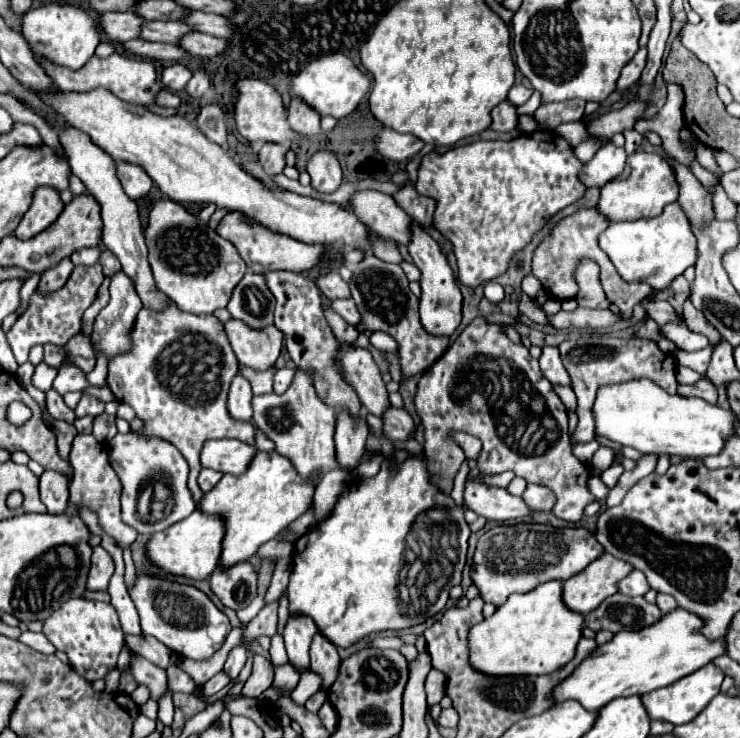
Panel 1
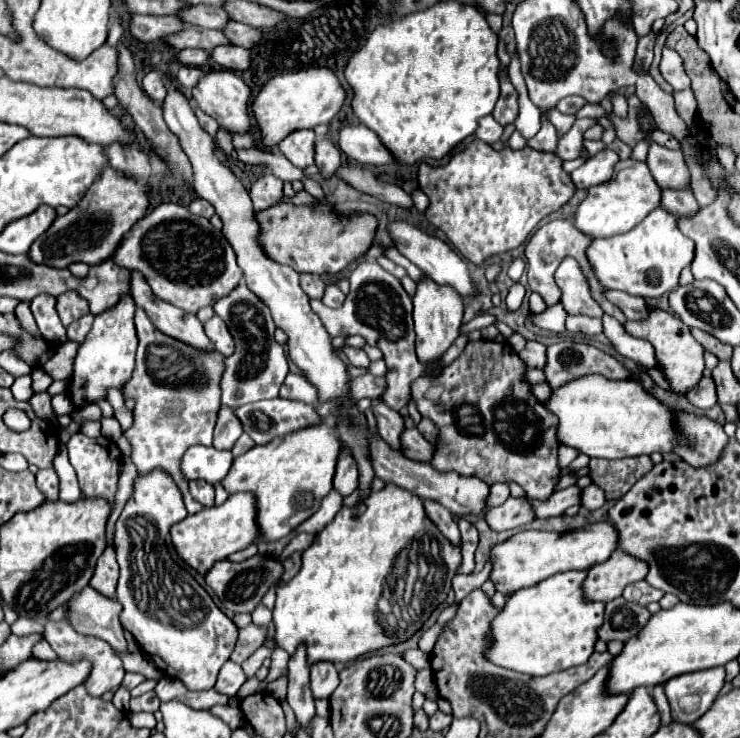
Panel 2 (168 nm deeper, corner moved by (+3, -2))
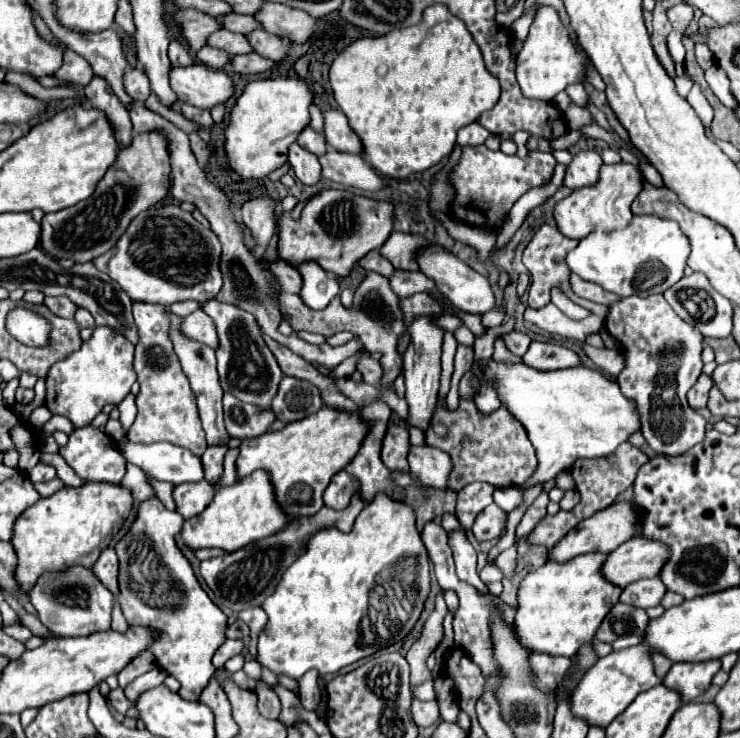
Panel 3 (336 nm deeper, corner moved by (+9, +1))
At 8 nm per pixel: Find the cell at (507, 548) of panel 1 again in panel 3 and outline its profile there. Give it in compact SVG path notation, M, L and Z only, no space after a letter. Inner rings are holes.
M615 502L609 508L595 512L593 516L585 518L577 528L573 528L553 550L551 550L551 560L555 562L567 562L577 554L587 554L587 552L603 552L609 554L615 548L619 548L623 542L629 538L637 536L641 532L641 512L633 502Z

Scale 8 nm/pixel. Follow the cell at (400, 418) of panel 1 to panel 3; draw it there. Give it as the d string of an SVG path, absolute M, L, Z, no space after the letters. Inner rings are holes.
M411 446L409 466L411 474L423 486L429 486L433 490L447 490L449 472L453 470L447 452L437 450L433 446Z

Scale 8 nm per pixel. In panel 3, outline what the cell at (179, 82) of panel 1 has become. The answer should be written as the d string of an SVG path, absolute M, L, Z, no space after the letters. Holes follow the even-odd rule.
M127 68L125 78L123 78L123 86L125 86L125 92L137 102L145 102L151 92L149 78L139 68Z

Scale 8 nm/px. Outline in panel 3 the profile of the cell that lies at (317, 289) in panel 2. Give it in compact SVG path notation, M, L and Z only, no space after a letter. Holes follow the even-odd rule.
M285 260L267 262L267 268L275 276L275 280L279 282L279 290L281 292L297 294L301 290L301 276L299 276L299 272L293 266L289 266Z

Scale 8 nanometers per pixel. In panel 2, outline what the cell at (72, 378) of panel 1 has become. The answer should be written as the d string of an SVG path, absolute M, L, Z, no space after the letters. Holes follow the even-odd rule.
M67 393L55 395L55 397L51 399L51 403L53 403L53 411L55 411L55 415L71 413L71 411L73 411L73 403L71 403L71 399L67 399Z

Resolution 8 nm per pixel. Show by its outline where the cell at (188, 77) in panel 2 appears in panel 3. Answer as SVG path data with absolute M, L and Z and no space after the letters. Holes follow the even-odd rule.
M171 40L171 44L169 44L169 60L171 60L171 64L177 64L177 66L193 64L193 56L189 54L187 46L181 44L179 40Z

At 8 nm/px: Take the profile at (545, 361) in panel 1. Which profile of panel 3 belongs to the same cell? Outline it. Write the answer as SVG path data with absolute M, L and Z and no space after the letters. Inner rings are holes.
M509 332L509 334L503 334L501 338L503 338L507 350L515 356L523 356L529 348L529 342L531 342L531 338L523 332Z

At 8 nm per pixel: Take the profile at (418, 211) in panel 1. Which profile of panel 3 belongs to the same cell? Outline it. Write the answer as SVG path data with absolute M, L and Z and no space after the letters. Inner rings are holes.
M327 148L319 162L323 166L323 178L369 192L383 188L383 180L359 154L347 154L337 152L335 148Z

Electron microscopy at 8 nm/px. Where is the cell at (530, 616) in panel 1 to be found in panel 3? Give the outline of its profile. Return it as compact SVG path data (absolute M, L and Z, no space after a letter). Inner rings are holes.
M595 552L595 554L575 556L567 562L549 560L539 570L527 574L527 578L519 586L519 604L517 604L517 616L515 616L515 626L517 626L517 634L521 638L521 644L525 644L529 650L535 650L535 652L571 658L577 654L577 650L585 642L593 640L605 614L609 614L609 610L615 606L615 602L619 602L619 596L623 592L621 586L615 586L609 580L605 580L605 576L601 572L605 558L607 558L607 554Z

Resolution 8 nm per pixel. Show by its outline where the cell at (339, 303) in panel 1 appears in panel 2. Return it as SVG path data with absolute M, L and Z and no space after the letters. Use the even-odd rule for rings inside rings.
M327 285L327 289L325 289L325 295L323 295L323 299L321 299L327 307L341 307L343 305L343 301L345 301L345 295L335 287L335 285Z

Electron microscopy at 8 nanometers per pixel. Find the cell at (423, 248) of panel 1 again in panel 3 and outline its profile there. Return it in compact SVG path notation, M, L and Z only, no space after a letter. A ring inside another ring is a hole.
M419 316L407 328L411 332L411 344L403 356L403 370L405 370L405 400L409 404L407 426L419 428L425 432L429 428L429 420L437 408L437 390L439 390L439 374L441 374L441 344L443 344L443 330L433 324L429 316Z

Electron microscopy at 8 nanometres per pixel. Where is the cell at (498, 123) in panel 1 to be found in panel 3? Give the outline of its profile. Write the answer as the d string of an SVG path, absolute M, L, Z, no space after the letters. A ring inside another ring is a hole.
M473 122L469 126L463 126L457 132L457 144L459 146L481 146L487 136L489 136L489 132L485 132L485 128L481 124Z

